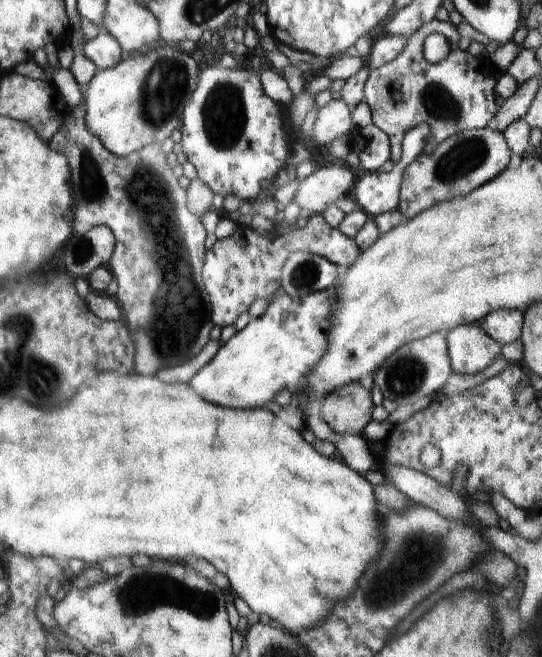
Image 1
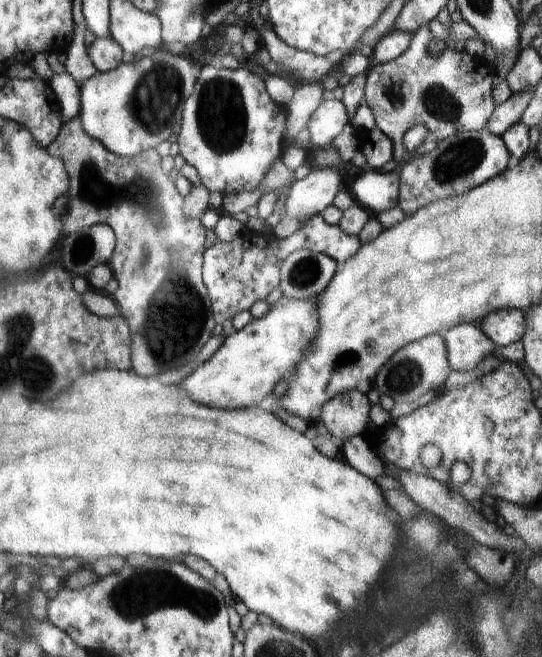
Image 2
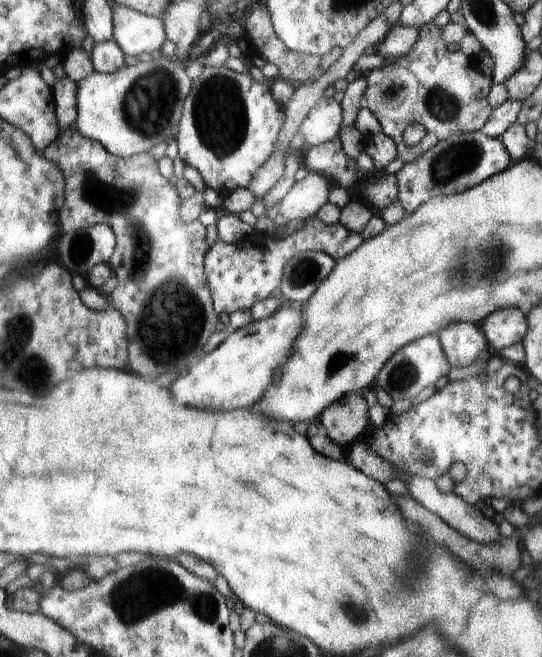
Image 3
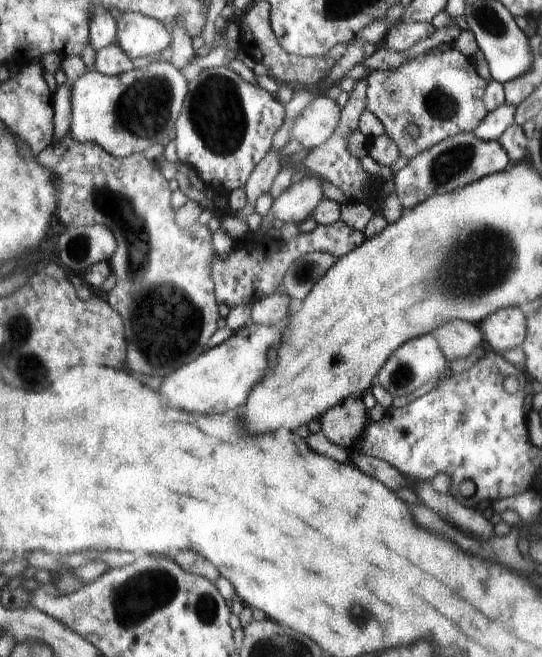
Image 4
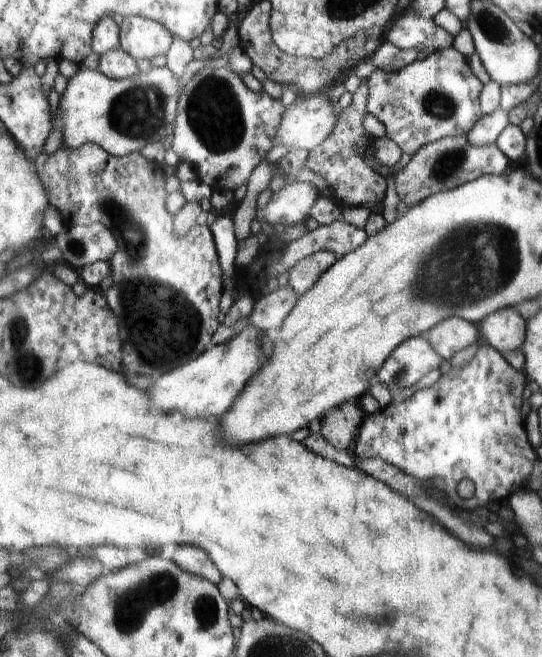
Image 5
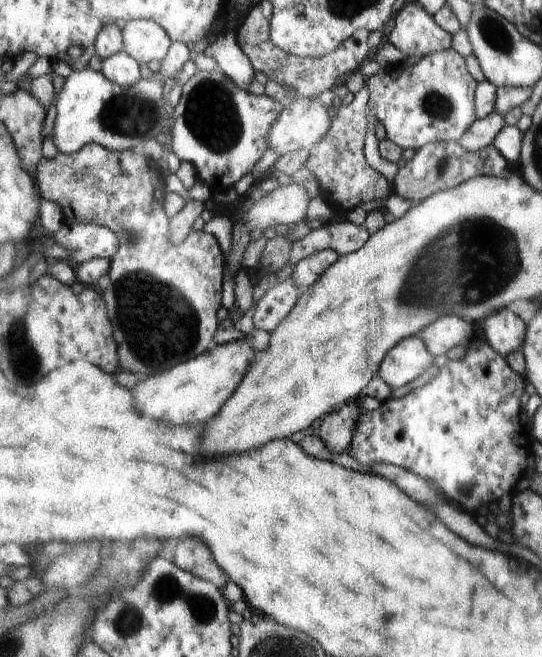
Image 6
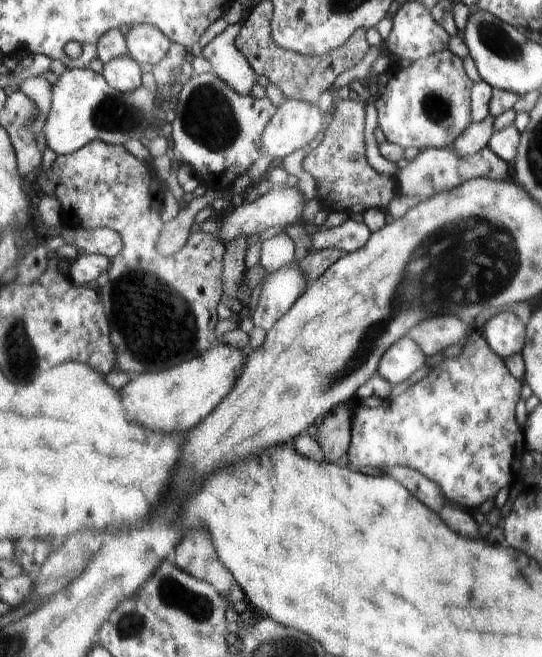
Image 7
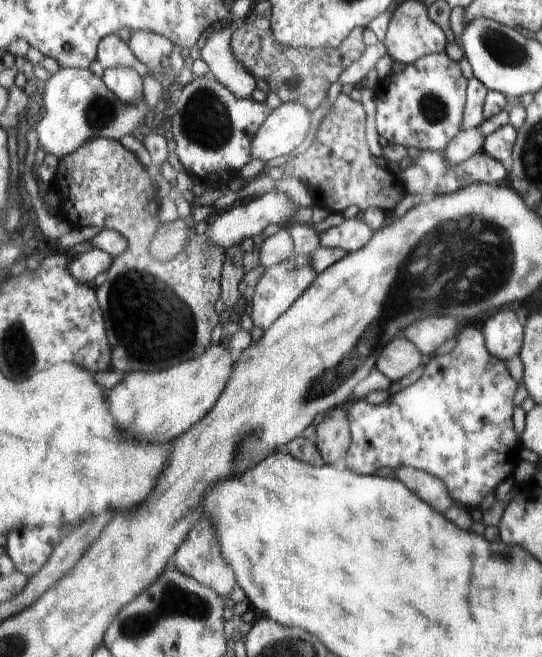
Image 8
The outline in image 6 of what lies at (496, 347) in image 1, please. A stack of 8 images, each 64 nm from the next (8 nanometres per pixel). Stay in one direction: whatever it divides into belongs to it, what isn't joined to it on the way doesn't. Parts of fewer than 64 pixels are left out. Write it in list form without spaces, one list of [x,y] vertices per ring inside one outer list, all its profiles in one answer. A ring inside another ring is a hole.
[[[446,315],[428,324],[417,337],[432,356],[441,356],[456,346],[464,346],[475,337],[472,323],[456,315]]]

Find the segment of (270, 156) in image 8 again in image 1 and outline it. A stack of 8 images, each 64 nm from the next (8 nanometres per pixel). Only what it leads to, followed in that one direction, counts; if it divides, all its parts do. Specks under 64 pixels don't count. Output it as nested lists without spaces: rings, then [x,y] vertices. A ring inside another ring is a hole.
[[[331,99],[319,108],[311,137],[319,147],[328,149],[333,140],[347,135],[355,127],[351,114],[351,109],[342,99]]]

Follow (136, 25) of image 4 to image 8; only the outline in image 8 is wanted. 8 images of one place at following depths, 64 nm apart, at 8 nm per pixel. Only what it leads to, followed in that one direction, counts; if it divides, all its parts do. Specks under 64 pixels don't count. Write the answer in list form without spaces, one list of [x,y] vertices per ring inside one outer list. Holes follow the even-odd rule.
[[[150,30],[132,31],[127,42],[130,52],[150,70],[152,74],[158,74],[160,66],[168,61],[173,44],[162,34],[150,32]]]

